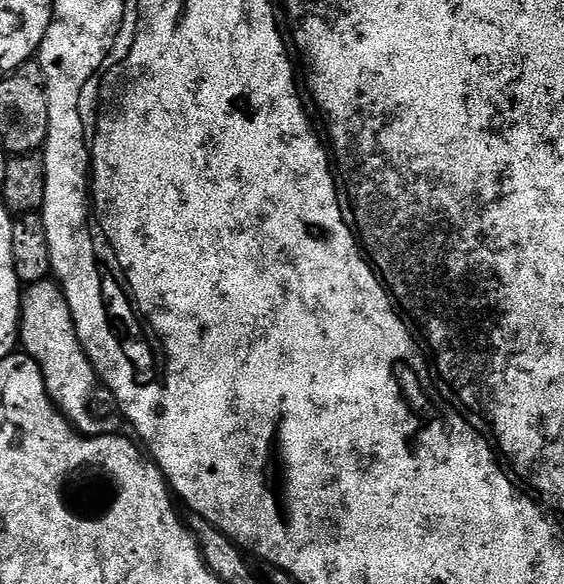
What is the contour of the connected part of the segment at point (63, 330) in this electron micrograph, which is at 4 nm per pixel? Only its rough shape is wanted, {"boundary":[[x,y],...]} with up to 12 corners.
{"boundary":[[57,280],[23,288],[20,345],[79,433],[115,432]]}

